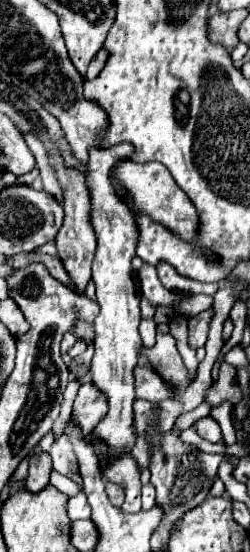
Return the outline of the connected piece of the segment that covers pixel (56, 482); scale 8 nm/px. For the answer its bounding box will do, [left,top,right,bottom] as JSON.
[51,470,81,496]

